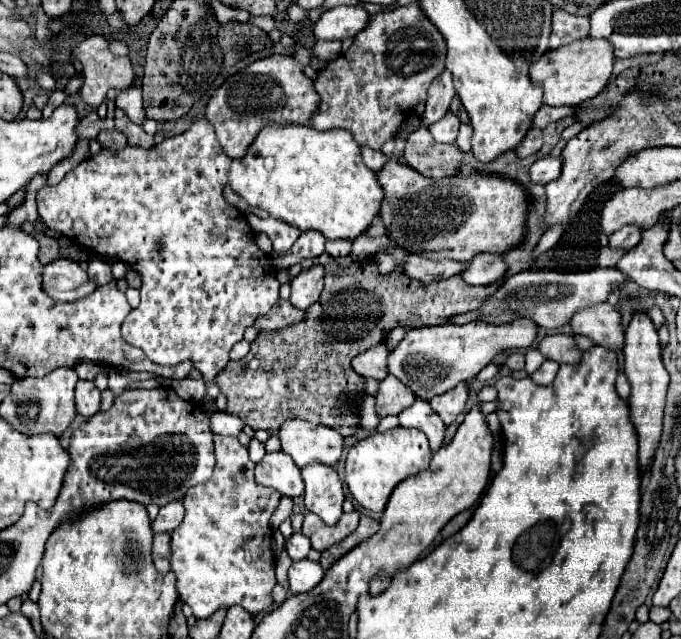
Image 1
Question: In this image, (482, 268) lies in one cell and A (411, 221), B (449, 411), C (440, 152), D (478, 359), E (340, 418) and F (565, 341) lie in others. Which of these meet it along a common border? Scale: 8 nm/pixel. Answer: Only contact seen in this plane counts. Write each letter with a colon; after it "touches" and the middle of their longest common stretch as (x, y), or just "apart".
A: touches (484, 252)
B: apart
C: apart
D: apart
E: touches (479, 285)
F: apart

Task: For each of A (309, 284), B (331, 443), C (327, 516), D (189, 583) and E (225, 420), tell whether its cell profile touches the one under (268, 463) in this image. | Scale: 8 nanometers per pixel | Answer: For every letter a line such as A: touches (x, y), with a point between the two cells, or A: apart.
A: apart
B: touches (291, 458)
C: touches (303, 482)
D: touches (263, 484)
E: apart

